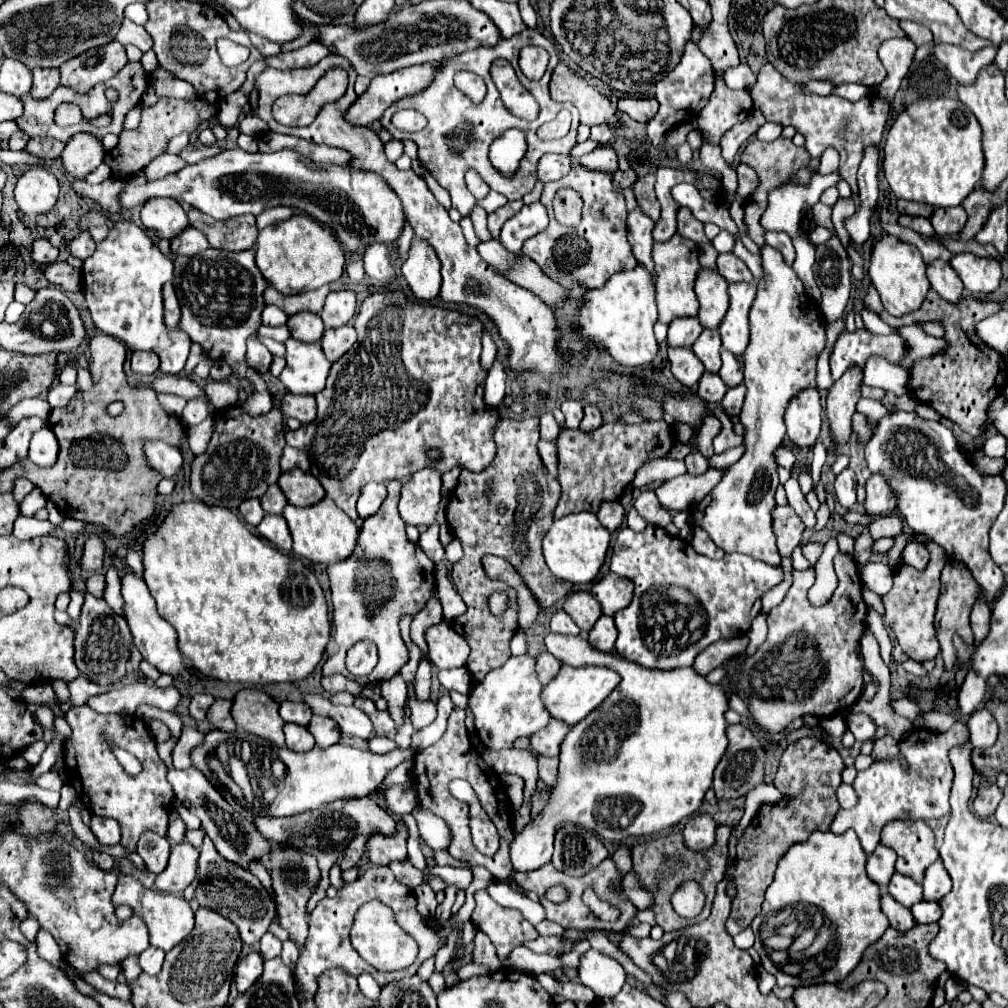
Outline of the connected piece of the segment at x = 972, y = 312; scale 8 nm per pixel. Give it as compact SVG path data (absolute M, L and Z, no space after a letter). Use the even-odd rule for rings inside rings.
M933 289L929 291L923 307L915 311L911 317L891 317L889 313L881 311L879 317L887 321L891 327L903 327L903 325L921 325L925 321L941 321L945 329L945 351L931 355L927 359L917 359L915 365L911 367L911 377L907 381L907 387L911 389L913 399L919 403L925 403L933 407L939 415L951 419L957 423L965 433L971 437L979 437L983 433L983 423L987 419L987 409L995 397L1001 395L1005 389L1007 381L1007 363L1001 353L985 345L977 333L975 333L975 323L981 319L997 313L1001 309L999 303L995 301L981 301L975 297L963 297L957 303L949 303L941 299Z

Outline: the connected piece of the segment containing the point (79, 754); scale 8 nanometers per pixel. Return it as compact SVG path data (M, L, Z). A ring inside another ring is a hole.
M71 707L65 713L67 723L73 733L65 741L65 765L71 777L71 783L79 791L79 799L101 817L113 817L121 823L121 843L135 851L139 835L145 831L155 831L165 837L167 833L167 815L173 801L173 789L165 777L165 763L157 755L155 741L147 733L147 725L133 717L133 723L127 721L125 715L101 715L91 707ZM107 733L119 747L131 747L131 753L141 761L143 769L139 775L131 777L119 765L117 757L109 751L101 735Z

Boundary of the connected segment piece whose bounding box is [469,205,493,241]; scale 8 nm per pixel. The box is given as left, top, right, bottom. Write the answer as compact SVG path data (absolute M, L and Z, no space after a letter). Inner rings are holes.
M475 205L469 217L471 217L471 221L473 221L473 227L475 227L475 233L477 233L479 241L489 241L489 239L493 239L491 233L489 233L489 229L487 229L487 213L485 213L485 209L481 209L479 205Z

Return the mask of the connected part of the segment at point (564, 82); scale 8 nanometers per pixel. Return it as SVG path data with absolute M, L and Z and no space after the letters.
M559 63L551 75L551 97L555 101L571 101L581 115L581 123L599 125L609 121L607 103L599 91L577 77L567 65Z

